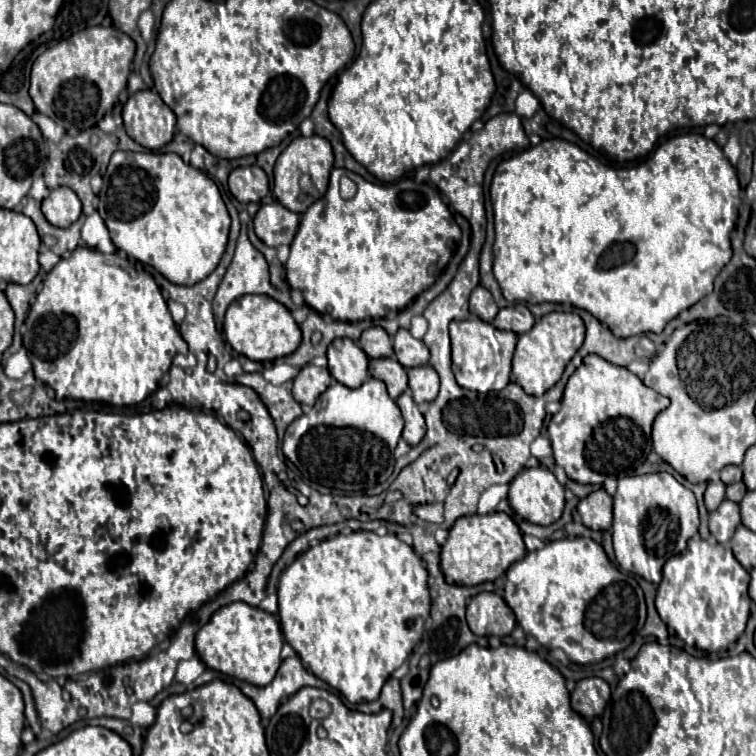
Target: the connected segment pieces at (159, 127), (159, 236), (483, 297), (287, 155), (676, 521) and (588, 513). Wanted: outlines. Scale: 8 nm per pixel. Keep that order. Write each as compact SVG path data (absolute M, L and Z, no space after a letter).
M154 90L132 94L124 104L122 118L128 136L148 150L166 146L174 136L176 116Z
M114 152L106 172L106 184L98 194L100 206L98 214L110 230L116 248L124 250L128 256L156 268L172 284L192 286L204 280L218 266L226 242L230 216L220 196L220 190L212 178L200 170L182 162L178 154L154 154L154 152Z
M484 286L474 288L474 292L470 294L470 312L476 314L484 322L492 322L494 316L498 314L498 306L492 294Z
M298 136L294 138L288 148L278 156L276 160L276 166L274 166L274 196L276 200L286 206L288 210L296 212L296 214L302 214L306 212L306 208L316 200L308 194L304 194L298 186L298 178L302 174L310 174L312 178L312 184L316 190L322 188L322 194L326 192L326 186L328 186L328 178L330 178L330 170L332 170L332 164L334 164L334 154L332 154L332 146L326 138L320 138L320 136L310 136L310 138L304 138L304 136Z
M668 472L644 474L644 476L620 476L618 490L614 494L614 526L612 526L612 530L614 530L612 532L614 552L616 552L616 560L618 560L620 568L642 576L648 582L658 582L664 562L670 556L682 552L686 548L686 542L698 532L696 498L688 488L684 488Z
M604 488L592 492L578 504L578 514L586 528L608 530L612 526L612 496Z

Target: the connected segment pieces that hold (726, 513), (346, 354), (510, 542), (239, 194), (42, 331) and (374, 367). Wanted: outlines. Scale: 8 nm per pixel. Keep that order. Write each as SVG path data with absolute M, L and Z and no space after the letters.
M724 500L718 506L718 510L710 512L710 534L720 544L726 544L734 536L738 524L740 524L740 508L730 500Z
M336 338L328 346L328 370L348 388L358 388L368 380L368 356L350 338Z
M490 512L486 516L462 516L450 528L448 540L442 546L440 566L448 584L456 586L476 586L482 582L492 582L508 570L508 566L524 558L526 546L522 542L522 532L514 520L504 512Z
M260 166L236 168L228 176L228 188L232 196L242 202L260 202L268 194L268 176Z
M76 248L70 258L62 258L48 272L48 276L44 278L44 288L38 292L38 296L36 296L32 308L30 308L30 314L26 318L26 328L28 330L24 334L24 348L28 350L28 358L30 358L30 362L36 370L36 378L42 380L46 386L50 386L58 400L72 398L72 400L86 400L86 402L106 402L106 404L114 404L114 406L138 404L158 388L162 376L168 372L168 368L172 364L174 354L188 352L188 346L182 340L182 336L180 336L180 332L178 332L178 328L176 328L176 324L174 324L174 320L168 312L168 306L166 306L154 278L148 272L138 272L132 262L120 258L118 254L102 254L102 252L94 252L94 250L88 250L88 248Z
M376 358L376 360L370 360L370 374L374 378L382 380L388 386L388 394L390 394L392 400L396 400L408 388L406 370L394 358Z

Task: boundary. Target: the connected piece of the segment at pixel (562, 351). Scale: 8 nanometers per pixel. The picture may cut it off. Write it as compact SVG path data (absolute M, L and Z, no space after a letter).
M550 312L534 328L522 336L518 336L516 352L512 358L512 374L522 390L530 396L542 396L550 390L560 378L566 364L578 352L584 340L584 324L582 318L574 312Z

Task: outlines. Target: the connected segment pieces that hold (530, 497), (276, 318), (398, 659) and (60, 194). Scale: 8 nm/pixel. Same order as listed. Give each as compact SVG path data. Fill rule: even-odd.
M526 468L510 482L508 502L520 518L548 526L562 516L564 488L548 468Z
M242 296L234 300L234 304L230 304L230 308L226 310L224 336L226 336L226 342L238 354L256 362L290 356L300 346L300 340L302 340L302 332L294 322L292 314L288 312L288 308L268 296Z
M336 534L302 552L284 570L278 584L278 604L282 634L314 676L336 688L352 704L370 702L380 696L388 676L410 656L414 644L422 638L424 616L430 616L428 572L422 558L394 534Z
M60 186L60 188L50 190L50 196L42 202L42 212L52 226L68 228L80 218L82 204L74 190Z

